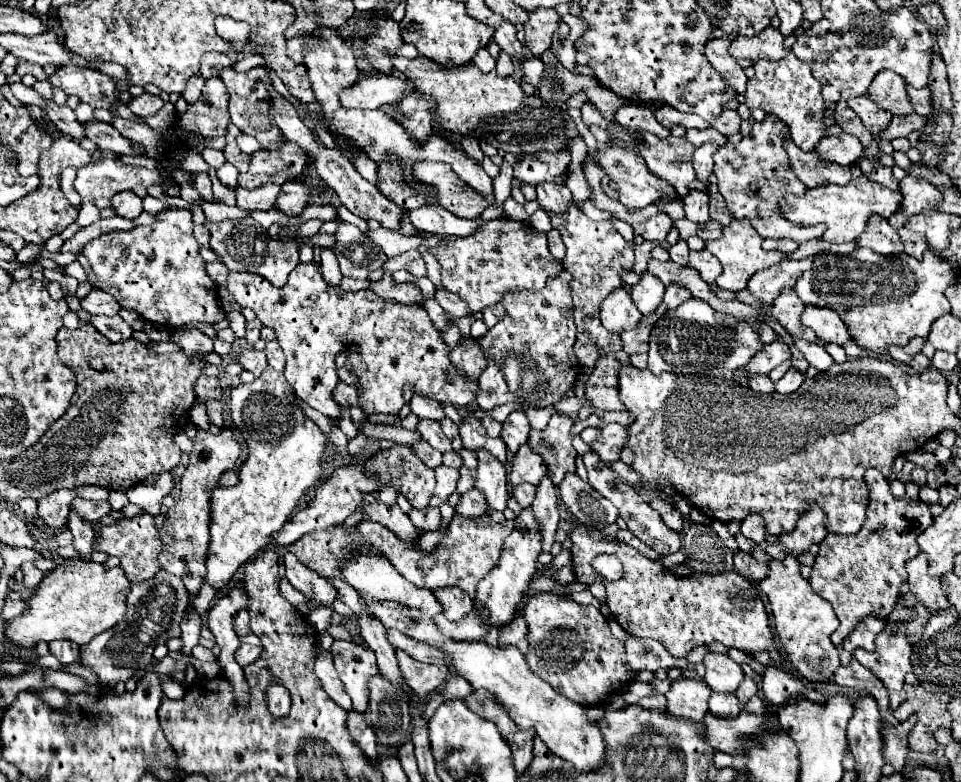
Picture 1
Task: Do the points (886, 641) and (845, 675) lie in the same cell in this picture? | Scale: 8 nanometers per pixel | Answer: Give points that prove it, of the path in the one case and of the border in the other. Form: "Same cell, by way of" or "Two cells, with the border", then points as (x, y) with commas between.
Two cells, with the border (854, 657), (858, 663), (871, 670), (888, 688), (890, 707), (893, 711)

